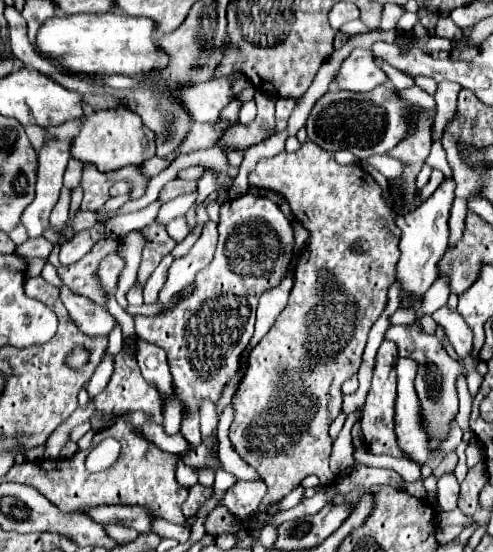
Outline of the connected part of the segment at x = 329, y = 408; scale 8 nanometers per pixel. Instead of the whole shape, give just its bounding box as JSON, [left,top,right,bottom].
[205,108,434,536]

